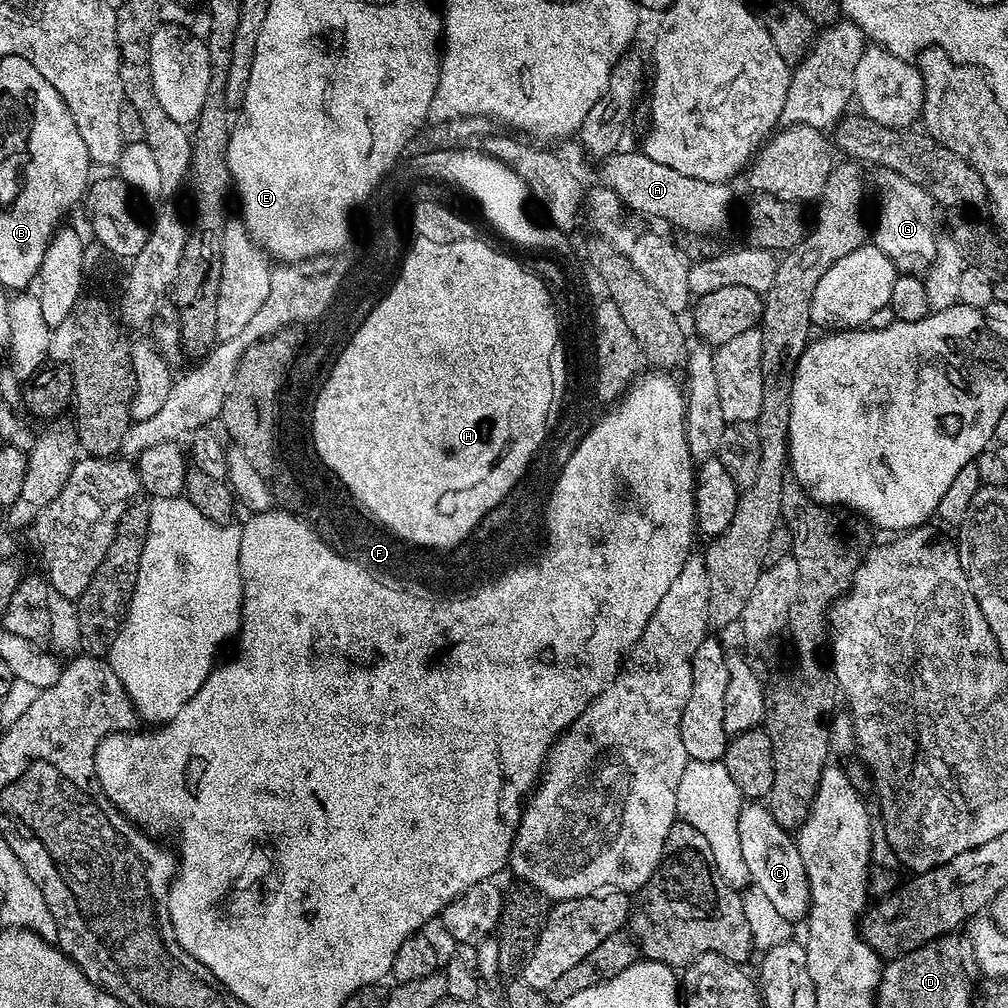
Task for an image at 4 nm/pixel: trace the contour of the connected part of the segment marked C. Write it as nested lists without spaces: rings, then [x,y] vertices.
[[[748,802],[741,807],[739,812],[738,840],[753,887],[760,889],[762,894],[766,895],[766,898],[773,903],[774,910],[777,910],[782,918],[786,918],[788,923],[796,924],[798,920],[803,921],[808,913],[809,882],[806,878],[802,856],[798,853],[795,839],[791,833],[774,821],[774,816],[770,814],[765,805],[758,802]]]

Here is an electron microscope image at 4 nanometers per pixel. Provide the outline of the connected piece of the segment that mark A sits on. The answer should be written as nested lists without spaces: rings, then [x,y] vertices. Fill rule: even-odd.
[[[617,150],[611,156],[603,157],[600,168],[599,183],[605,188],[614,190],[618,198],[626,205],[629,213],[640,216],[653,216],[656,220],[669,220],[676,228],[685,228],[688,232],[720,232],[728,224],[732,216],[732,184],[725,182],[702,182],[702,178],[690,178],[686,174],[678,174],[670,166],[662,166],[662,162],[654,162],[642,150],[624,152]]]

